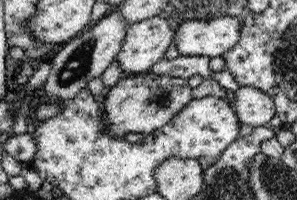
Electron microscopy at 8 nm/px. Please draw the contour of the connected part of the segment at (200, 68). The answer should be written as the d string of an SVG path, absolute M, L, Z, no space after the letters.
M182 56L163 61L159 66L151 70L154 74L175 76L178 78L193 79L194 75L200 75L207 80L213 74L210 69L210 58L206 56Z

